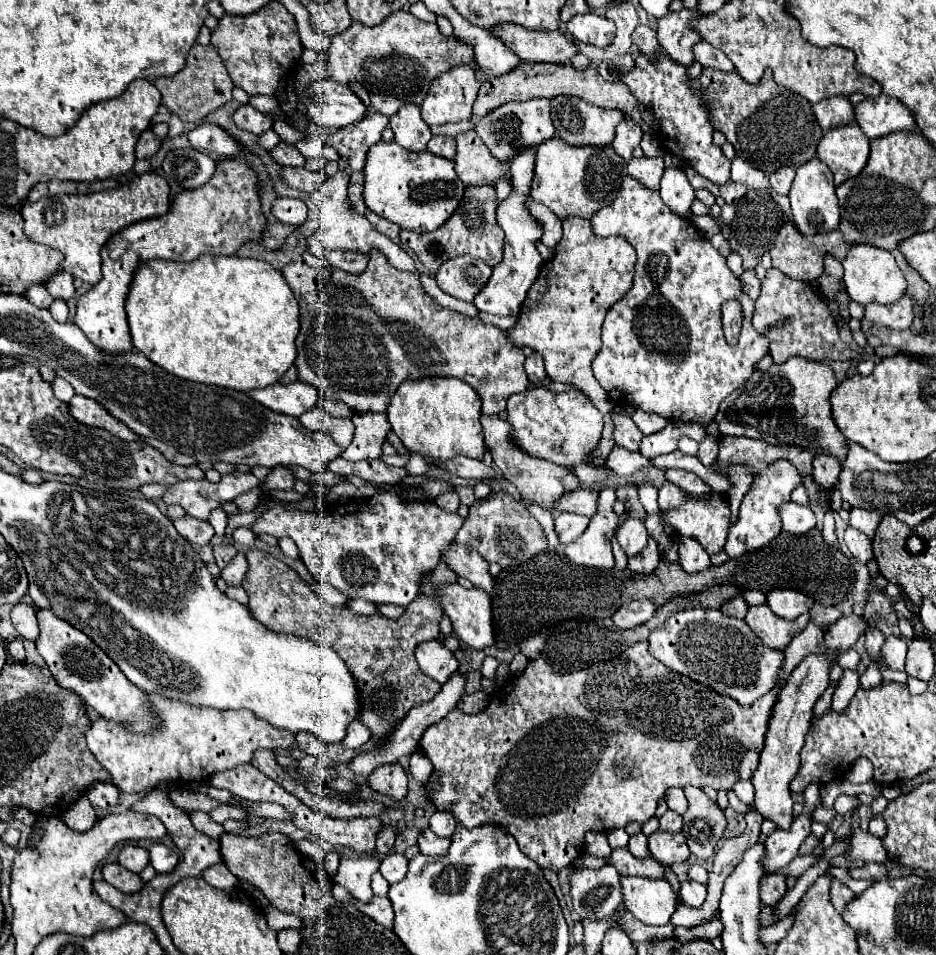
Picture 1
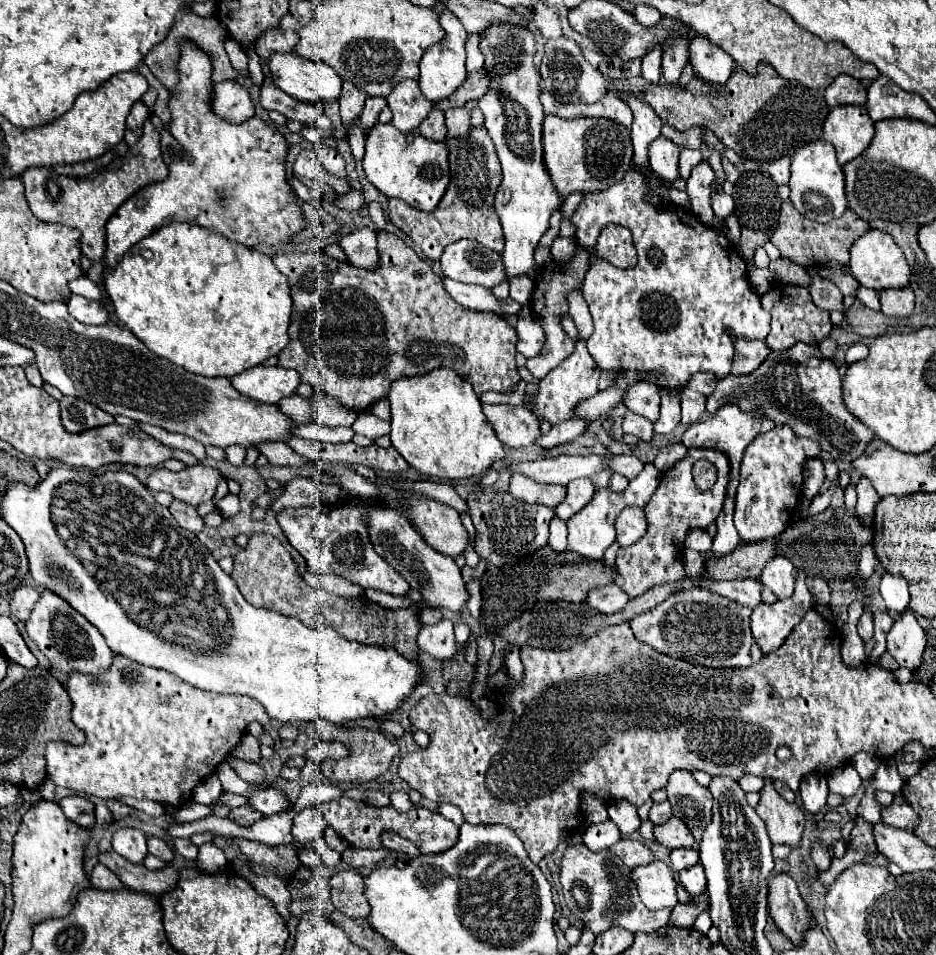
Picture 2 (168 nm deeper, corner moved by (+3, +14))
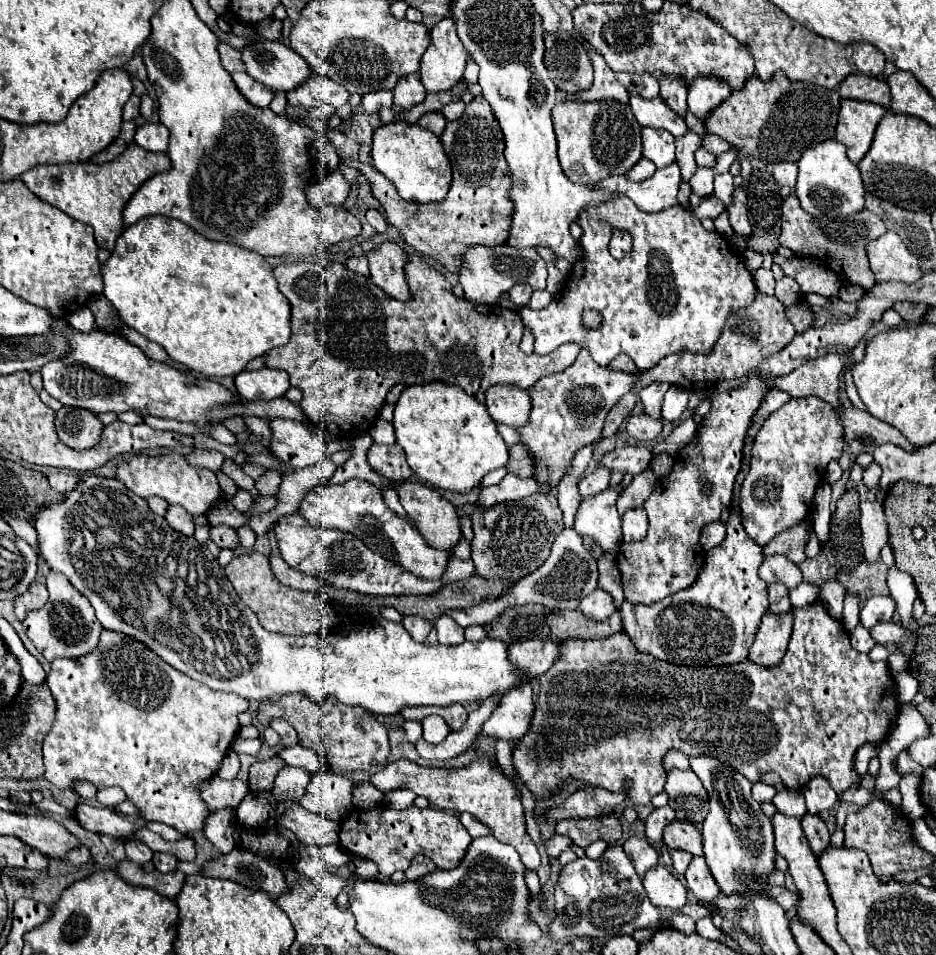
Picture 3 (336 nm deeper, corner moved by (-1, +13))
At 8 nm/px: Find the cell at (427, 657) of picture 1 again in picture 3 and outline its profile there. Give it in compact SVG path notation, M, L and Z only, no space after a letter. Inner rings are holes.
M440 616L436 620L436 632L438 632L438 642L446 646L456 646L464 642L464 628L460 628L452 618Z

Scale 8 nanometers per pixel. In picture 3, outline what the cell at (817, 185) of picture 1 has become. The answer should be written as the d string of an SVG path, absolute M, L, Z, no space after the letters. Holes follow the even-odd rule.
M820 142L814 148L808 148L800 160L798 160L798 182L794 186L794 192L802 204L802 208L820 218L820 216L832 216L832 218L844 218L850 214L856 214L864 208L864 186L860 178L860 170L856 164L852 164L846 156L846 148L836 142Z

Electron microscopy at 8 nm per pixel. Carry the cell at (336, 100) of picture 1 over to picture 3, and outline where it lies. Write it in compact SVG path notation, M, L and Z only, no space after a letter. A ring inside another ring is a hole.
M258 40L242 50L246 72L272 92L290 92L312 74L308 62L282 42Z

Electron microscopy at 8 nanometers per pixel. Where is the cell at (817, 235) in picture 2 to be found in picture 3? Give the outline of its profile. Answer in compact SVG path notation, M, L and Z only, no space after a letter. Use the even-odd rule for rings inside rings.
M790 194L782 204L782 232L780 232L780 244L790 248L796 256L826 256L828 268L832 268L840 278L860 284L862 288L870 290L874 286L874 274L868 268L866 258L866 244L886 232L884 222L868 212L856 212L848 218L830 218L830 220L814 220L810 214L806 214L796 198L796 194Z

